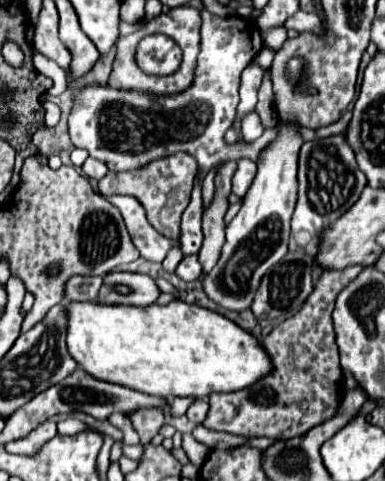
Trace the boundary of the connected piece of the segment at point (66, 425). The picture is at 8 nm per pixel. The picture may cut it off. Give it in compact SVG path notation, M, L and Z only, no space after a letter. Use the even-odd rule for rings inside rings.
M65 418L65 420L61 420L61 422L57 424L57 430L59 430L61 434L73 434L73 432L85 432L85 430L95 430L95 428L91 428L89 424L81 422L81 420Z

